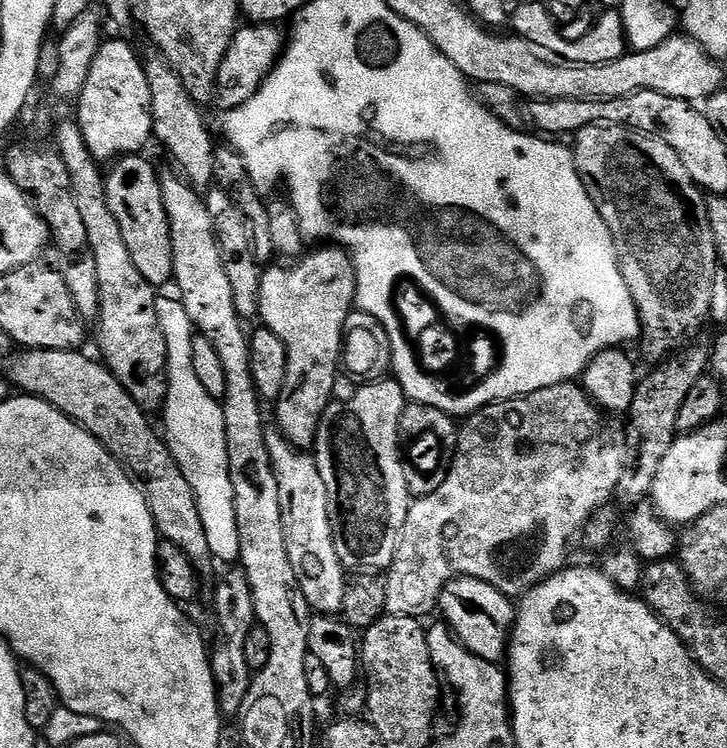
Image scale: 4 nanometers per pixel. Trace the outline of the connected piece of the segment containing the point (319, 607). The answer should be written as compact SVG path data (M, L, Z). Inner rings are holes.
M275 426L265 431L264 442L270 456L270 466L274 470L274 479L278 482L278 506L282 506L282 534L286 538L286 554L290 554L290 566L294 566L298 586L313 613L321 616L337 615L342 610L342 597L346 594L346 569L338 558L338 550L334 550L326 502L326 486L322 483L322 474L316 465L316 457L295 448Z

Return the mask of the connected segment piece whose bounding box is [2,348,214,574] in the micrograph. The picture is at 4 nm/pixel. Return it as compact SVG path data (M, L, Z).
M29 348L27 350L16 350L7 357L4 364L3 379L12 385L13 389L19 390L25 396L38 396L45 400L50 406L54 406L62 414L66 414L78 426L82 426L89 434L98 441L105 450L126 471L128 475L140 485L146 502L150 506L150 514L156 523L157 533L163 539L174 542L186 558L196 567L197 572L207 574L214 567L214 559L210 552L210 545L206 540L205 527L202 526L201 515L198 512L198 502L194 490L186 480L185 474L179 469L178 462L172 457L171 450L165 441L165 437L152 429L149 413L144 412L130 394L114 378L114 374L99 359L91 360L83 356L83 351L67 352L66 350L42 350L40 348Z

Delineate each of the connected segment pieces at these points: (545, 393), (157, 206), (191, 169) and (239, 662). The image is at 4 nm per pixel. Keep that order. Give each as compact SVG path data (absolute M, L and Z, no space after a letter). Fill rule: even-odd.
M565 382L546 386L528 396L518 396L515 400L498 400L495 404L488 404L484 408L472 413L463 421L456 437L456 446L451 453L452 465L447 465L442 486L434 490L429 496L413 499L408 506L406 522L392 559L392 565L386 569L386 606L385 613L389 616L414 616L425 618L438 608L440 592L450 582L459 576L478 578L490 586L494 586L503 596L519 598L529 592L536 584L542 583L556 572L564 571L568 560L568 547L572 539L581 535L582 529L589 520L597 515L596 512L608 499L616 496L616 487L622 467L622 452L618 447L618 440L604 429L605 413L596 407L583 387L576 382Z
M144 154L119 157L109 167L113 168L107 169L104 185L110 214L118 221L134 267L146 282L160 290L163 284L171 285L174 280L174 246L170 238L170 218L166 218L166 202L162 202L160 172L146 157Z
M152 54L144 60L146 82L150 82L152 95L152 135L155 143L160 143L172 155L185 180L197 190L204 190L213 183L214 158L217 141L212 141L212 132L204 121L201 105L192 99L182 78L165 62L163 56Z
M232 566L227 569L224 580L216 584L216 593L212 596L212 604L216 607L216 632L220 637L210 648L212 673L216 683L216 694L220 702L221 713L225 717L232 716L241 711L244 699L252 685L253 669L246 666L246 634L257 627L254 598L250 590L250 582L244 569Z

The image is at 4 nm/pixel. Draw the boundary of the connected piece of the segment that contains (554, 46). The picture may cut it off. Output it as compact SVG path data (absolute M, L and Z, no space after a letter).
M543 3L520 4L517 8L513 7L510 12L510 28L515 35L520 36L523 40L528 40L534 46L542 46L554 53L555 56L561 56L570 62L609 64L622 59L630 47L627 34L624 32L623 18L619 11L604 10L601 13L596 20L596 25L585 36L580 36L577 40L567 40L562 33L556 32L560 30Z

